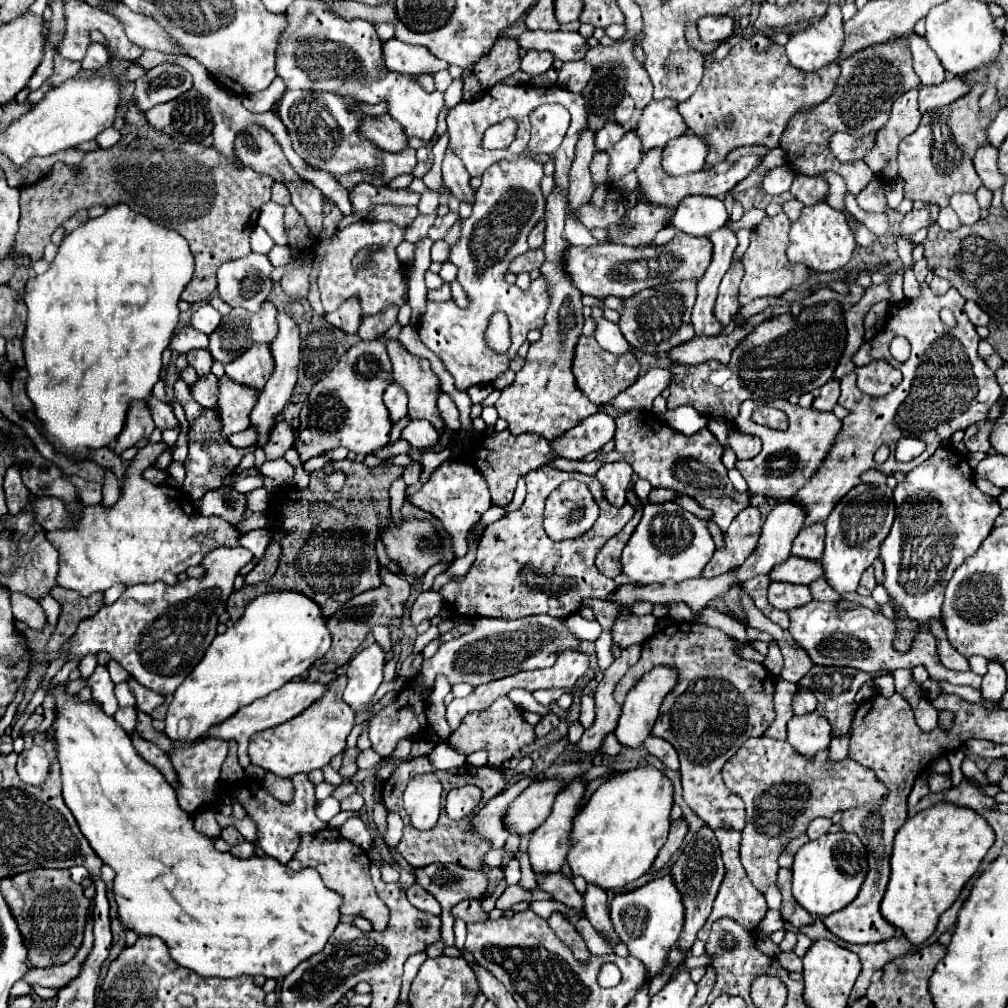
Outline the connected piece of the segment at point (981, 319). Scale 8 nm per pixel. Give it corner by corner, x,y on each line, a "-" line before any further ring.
966,301
966,315
970,317
970,321
978,327
978,325
988,325
990,323
990,317
988,317
988,313
984,313
974,301

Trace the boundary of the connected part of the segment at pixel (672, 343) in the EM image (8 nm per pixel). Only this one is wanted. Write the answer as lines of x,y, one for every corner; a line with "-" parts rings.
664,283
662,287
640,291
634,297
624,299
624,309
620,313
618,327
634,349
652,355
664,355
696,335
690,321
694,301
696,283

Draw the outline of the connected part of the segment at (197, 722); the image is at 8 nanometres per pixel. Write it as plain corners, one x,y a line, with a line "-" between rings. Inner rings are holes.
268,591
258,595
248,603
244,615
226,629
226,633
216,635
212,645
208,647
202,661
194,667
194,671
184,679
184,683
176,689
172,703
166,715
164,733
174,741
196,741
206,735
212,725
218,725
232,717
240,707
250,705
254,699
266,697
268,693
280,689
294,677
300,677
310,669
310,665
324,657
330,649
332,635
328,633
326,619
320,611
320,605
308,599
300,591

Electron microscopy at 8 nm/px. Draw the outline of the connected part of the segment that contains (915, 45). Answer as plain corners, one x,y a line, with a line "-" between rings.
916,33
904,37
914,57
914,71
922,79
922,85
938,85
946,79
946,71
936,57
936,53
928,47
928,41

